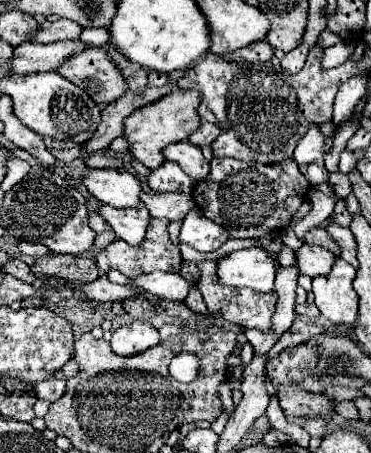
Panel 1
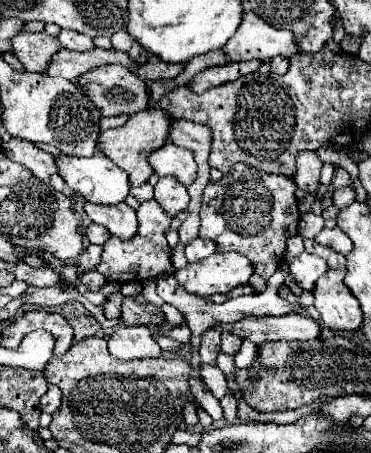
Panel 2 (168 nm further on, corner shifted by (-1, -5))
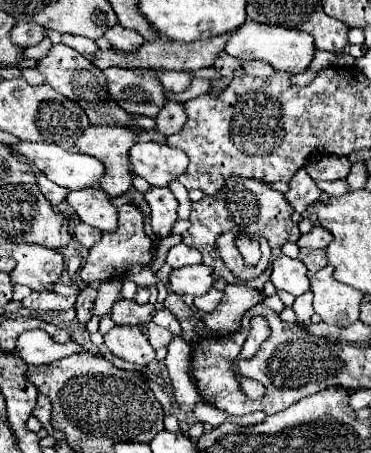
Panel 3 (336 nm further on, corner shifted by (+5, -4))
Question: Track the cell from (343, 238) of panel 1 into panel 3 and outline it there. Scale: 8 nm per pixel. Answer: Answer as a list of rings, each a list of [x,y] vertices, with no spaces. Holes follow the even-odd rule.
[[[315,226],[309,234],[303,234],[303,236],[297,240],[297,244],[299,244],[299,246],[305,246],[305,248],[325,248],[325,246],[329,246],[331,238],[333,238],[333,236],[331,236],[323,226]]]

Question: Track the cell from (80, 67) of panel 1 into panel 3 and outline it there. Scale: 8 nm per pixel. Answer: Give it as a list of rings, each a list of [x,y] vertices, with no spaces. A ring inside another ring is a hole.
[[[107,68],[109,96],[123,106],[129,114],[143,114],[155,118],[161,106],[167,102],[163,96],[163,86],[145,70],[123,70]]]

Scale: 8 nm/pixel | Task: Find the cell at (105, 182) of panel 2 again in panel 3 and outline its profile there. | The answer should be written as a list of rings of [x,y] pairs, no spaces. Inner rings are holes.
[[[19,142],[13,150],[33,162],[51,182],[67,190],[99,186],[99,180],[105,176],[105,164],[101,160],[81,152],[67,152],[55,144]]]

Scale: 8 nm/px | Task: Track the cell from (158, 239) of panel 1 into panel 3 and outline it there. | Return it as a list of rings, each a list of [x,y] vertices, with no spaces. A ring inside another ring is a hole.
[[[125,204],[119,208],[119,228],[113,234],[103,234],[103,238],[89,250],[89,258],[85,266],[79,270],[83,282],[105,282],[115,276],[123,276],[131,266],[147,266],[151,264],[157,252],[155,242],[143,230],[143,212],[135,204]]]

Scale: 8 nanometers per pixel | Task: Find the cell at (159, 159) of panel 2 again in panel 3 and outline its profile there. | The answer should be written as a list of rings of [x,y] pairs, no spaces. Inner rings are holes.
[[[153,140],[137,142],[137,146],[129,150],[129,158],[133,172],[145,178],[151,186],[169,186],[171,180],[177,180],[185,172],[189,162],[183,150]]]

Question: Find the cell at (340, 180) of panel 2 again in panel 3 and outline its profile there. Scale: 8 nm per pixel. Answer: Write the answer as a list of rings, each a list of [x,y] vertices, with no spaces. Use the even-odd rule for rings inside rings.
[[[323,156],[317,164],[307,164],[307,172],[315,180],[345,180],[349,170],[351,162],[345,156]]]

